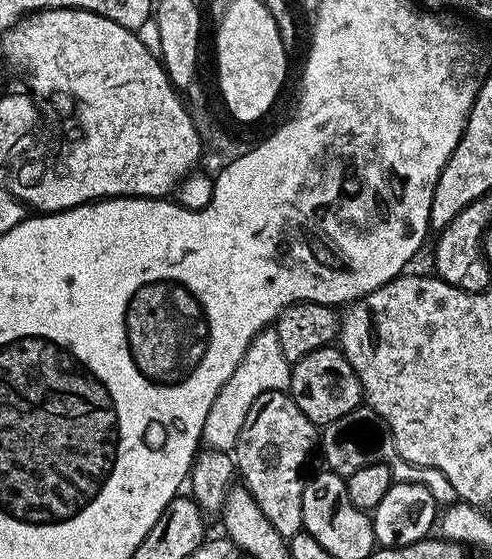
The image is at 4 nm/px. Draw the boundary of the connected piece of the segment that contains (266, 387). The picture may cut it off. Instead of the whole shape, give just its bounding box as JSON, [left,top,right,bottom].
[201,327,292,452]

